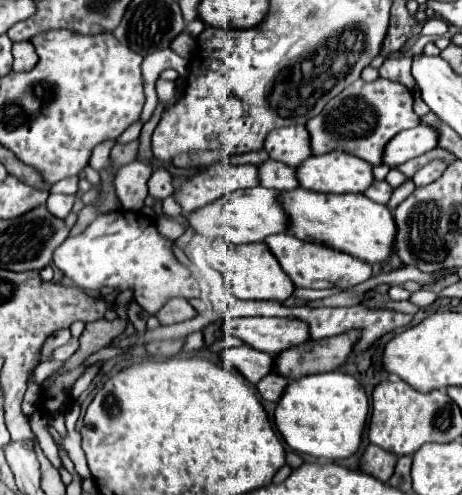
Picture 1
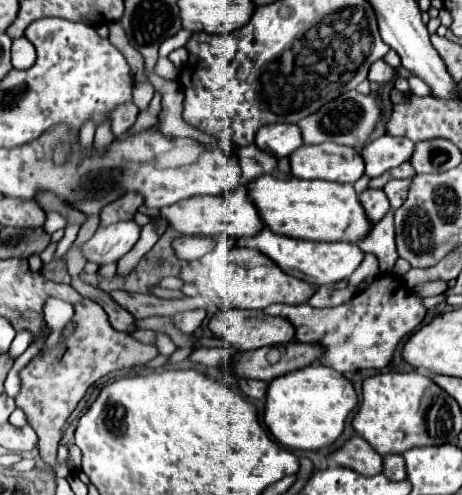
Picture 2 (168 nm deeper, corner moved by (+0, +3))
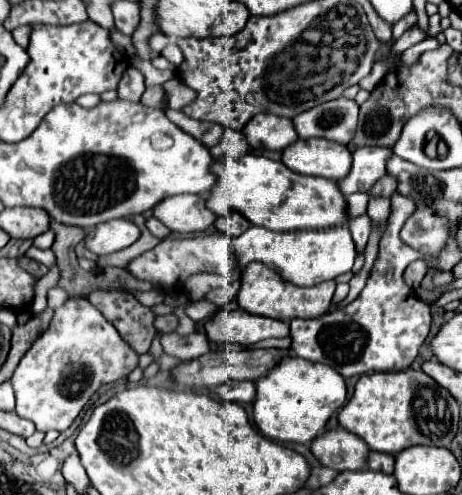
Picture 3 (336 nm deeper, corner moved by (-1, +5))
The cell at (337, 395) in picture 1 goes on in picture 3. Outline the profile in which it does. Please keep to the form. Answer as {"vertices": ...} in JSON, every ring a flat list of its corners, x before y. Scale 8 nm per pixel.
{"vertices":[[285,357,281,363,277,363,277,367,273,367,273,371,269,371,265,379,255,381,255,387,257,387,257,399,255,399,253,419,257,427,261,429,265,437,275,439,275,441,287,441,287,443,311,443,313,439,317,439,325,431,327,421,347,401,345,379,333,367,299,359,299,357]]}

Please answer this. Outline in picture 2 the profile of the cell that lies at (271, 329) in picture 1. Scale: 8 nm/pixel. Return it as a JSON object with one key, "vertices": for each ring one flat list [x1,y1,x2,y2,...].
{"vertices":[[226,309,216,313,208,323,210,331,238,351,282,345,294,339,294,327,284,317,272,317,264,311]]}

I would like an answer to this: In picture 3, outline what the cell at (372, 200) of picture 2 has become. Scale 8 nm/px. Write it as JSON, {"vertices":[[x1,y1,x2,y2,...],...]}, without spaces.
{"vertices":[[359,215,359,217,353,217,349,221,349,231,353,235,353,241,357,245,357,251,361,253,367,245,367,239,371,235,371,219,369,215]]}

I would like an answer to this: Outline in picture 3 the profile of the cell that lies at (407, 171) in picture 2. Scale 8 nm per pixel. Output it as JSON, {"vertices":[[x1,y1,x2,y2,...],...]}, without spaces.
{"vertices":[[385,175,381,177,373,189,371,189,371,195,383,195,383,197,389,197,393,191,397,189,397,179,393,175]]}

